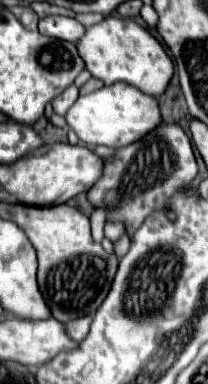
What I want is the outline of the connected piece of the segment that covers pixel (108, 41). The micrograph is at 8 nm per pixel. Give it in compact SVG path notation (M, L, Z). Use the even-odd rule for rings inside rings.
M106 16L100 24L86 28L86 34L76 42L82 60L90 74L106 86L128 82L150 96L160 96L174 76L174 62L162 44L140 24L122 16Z

